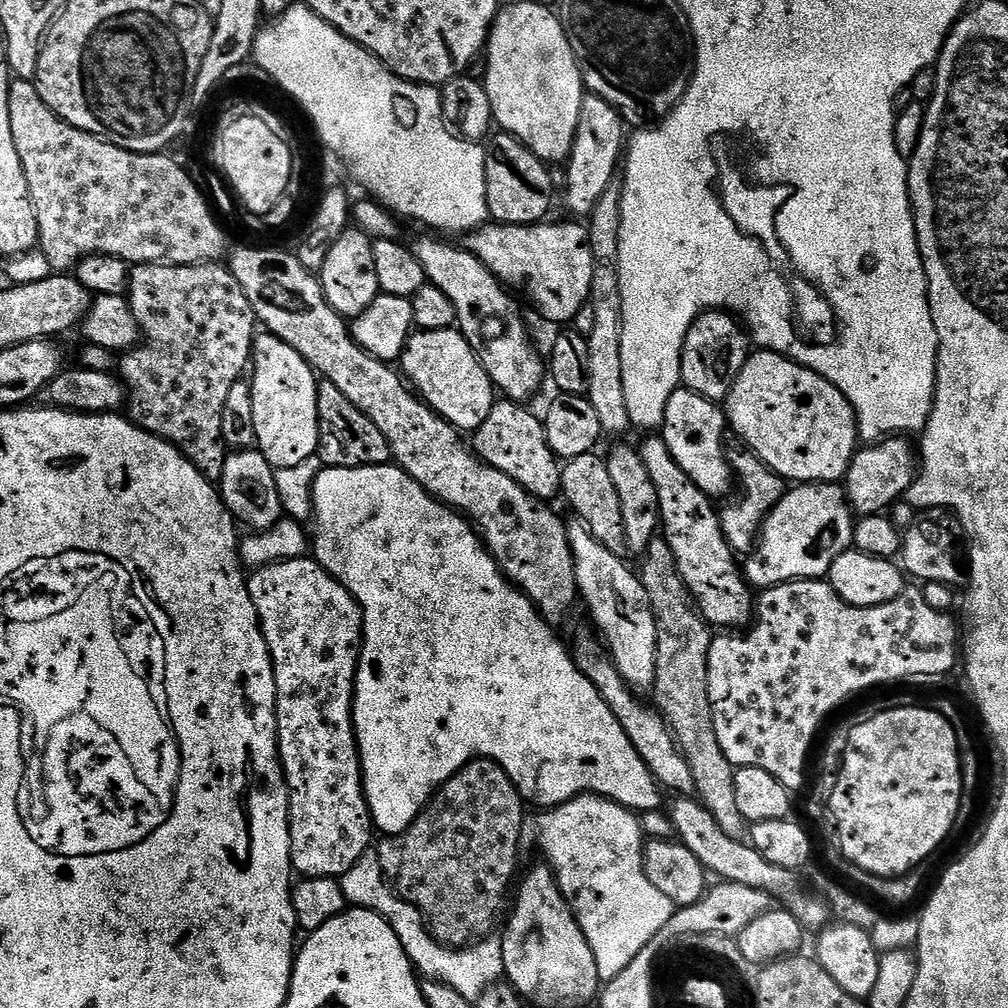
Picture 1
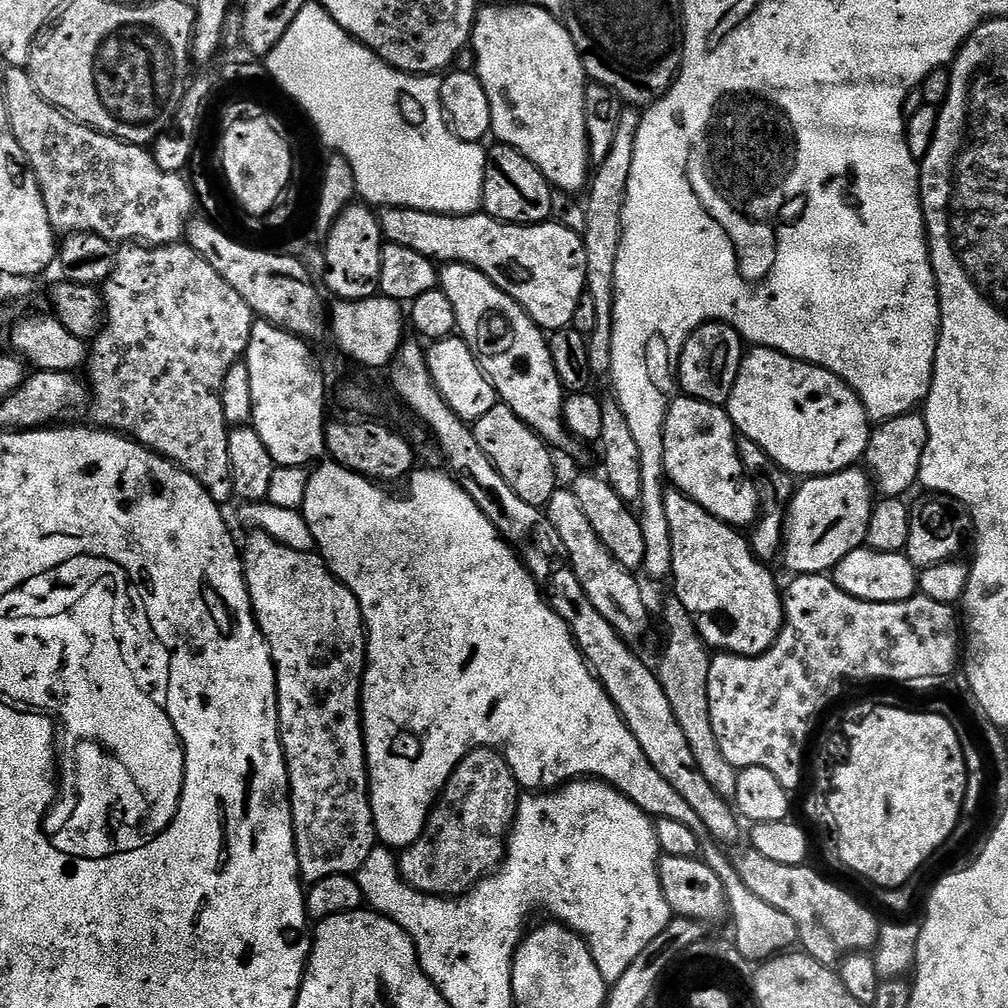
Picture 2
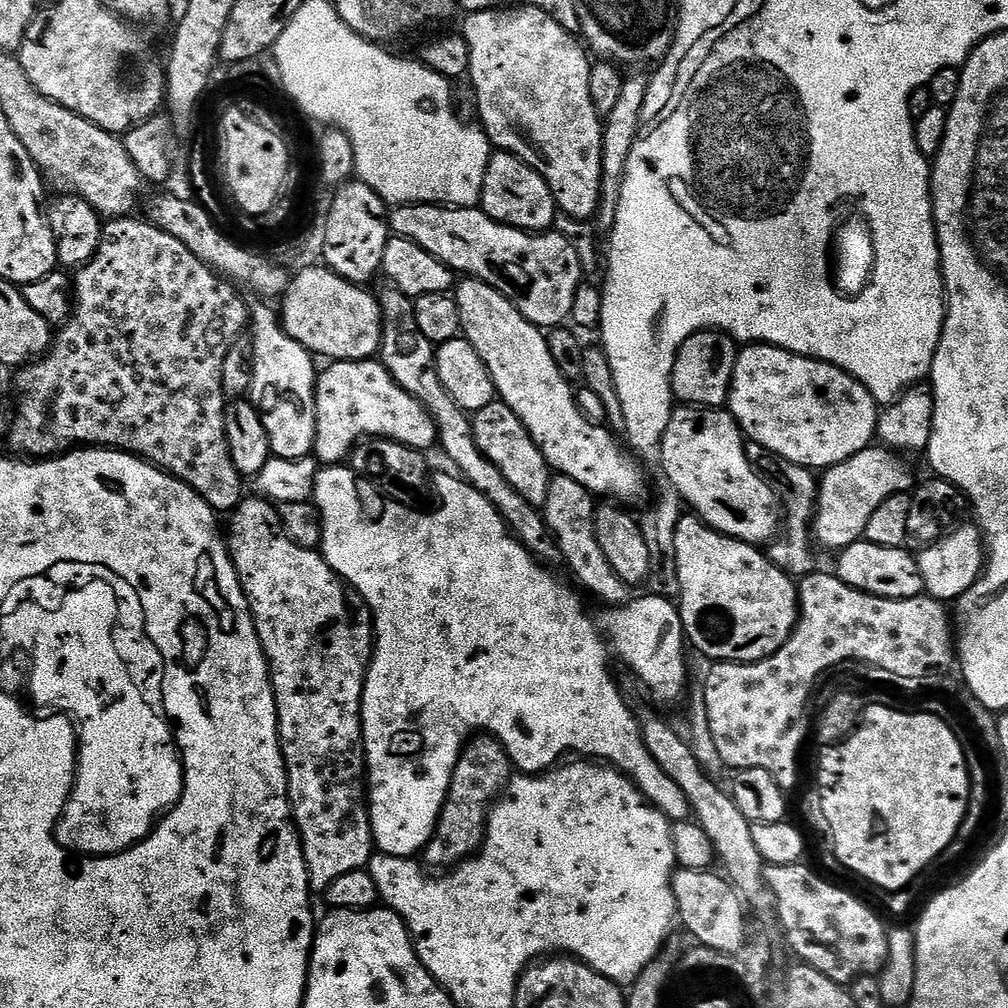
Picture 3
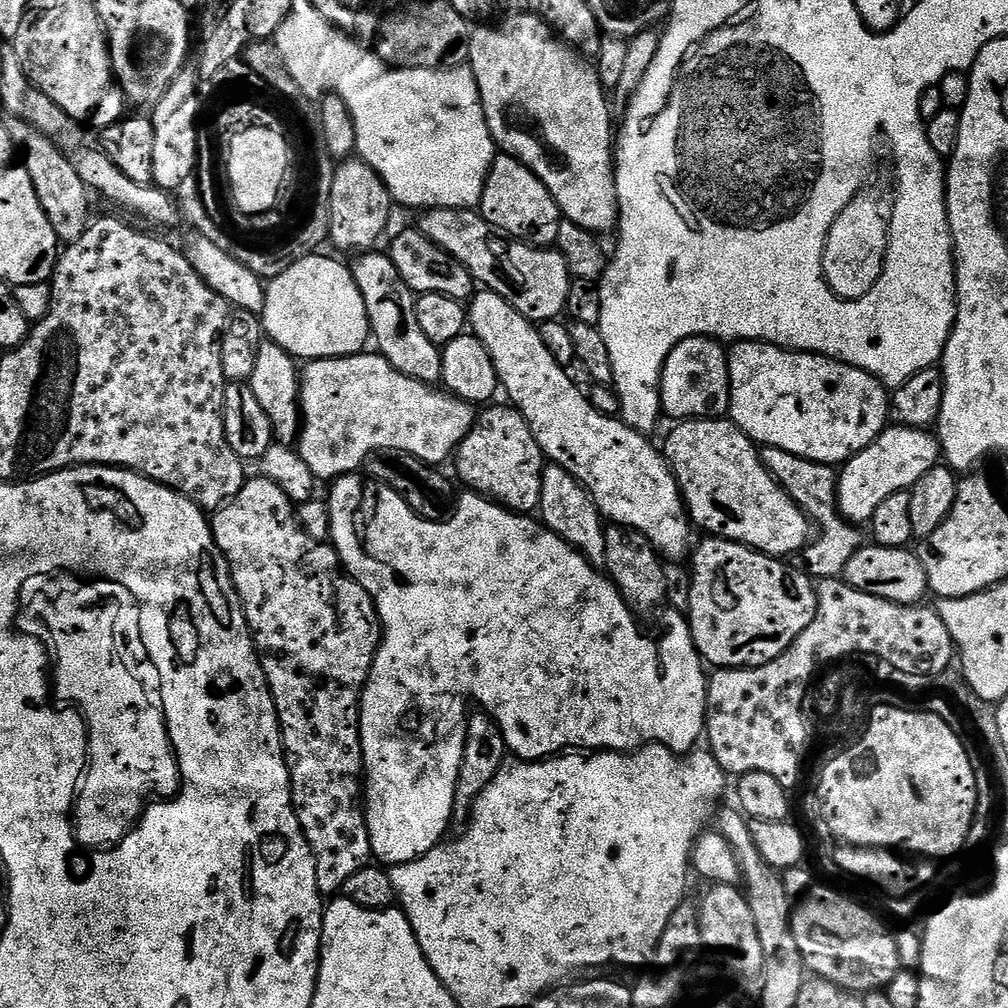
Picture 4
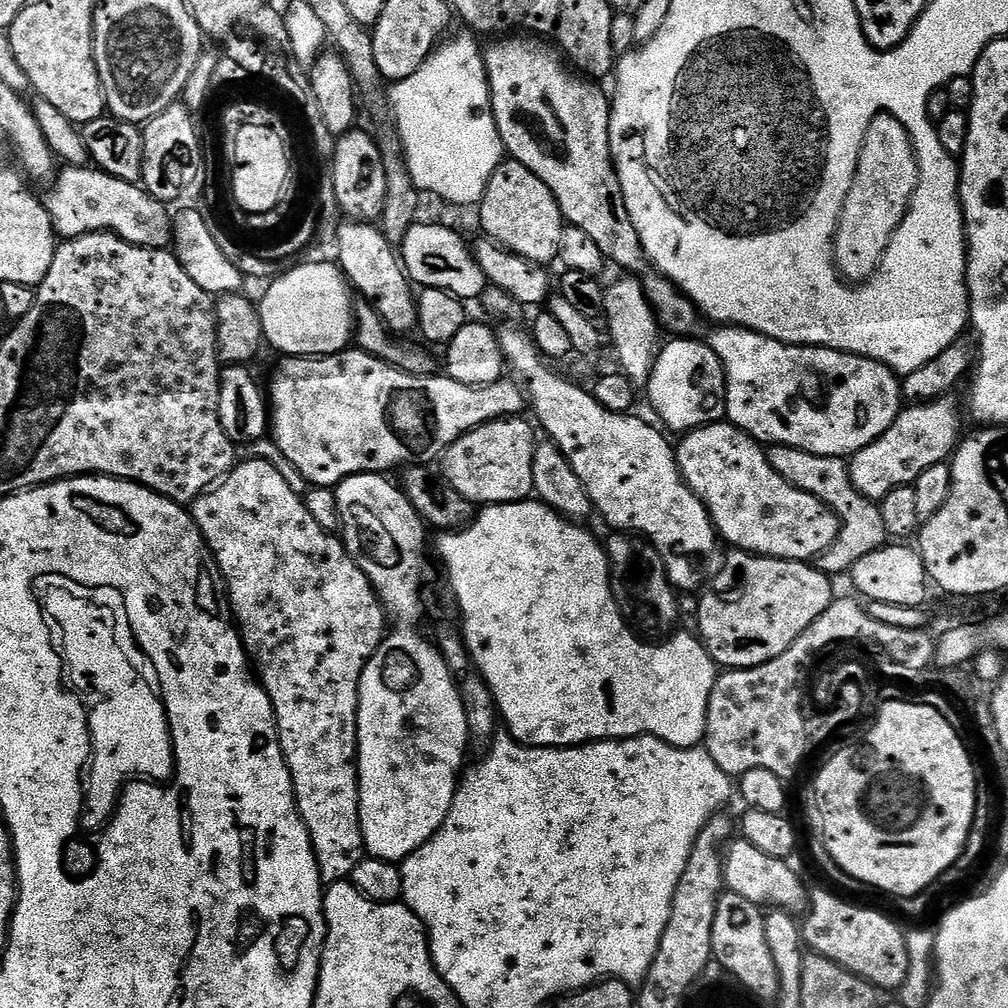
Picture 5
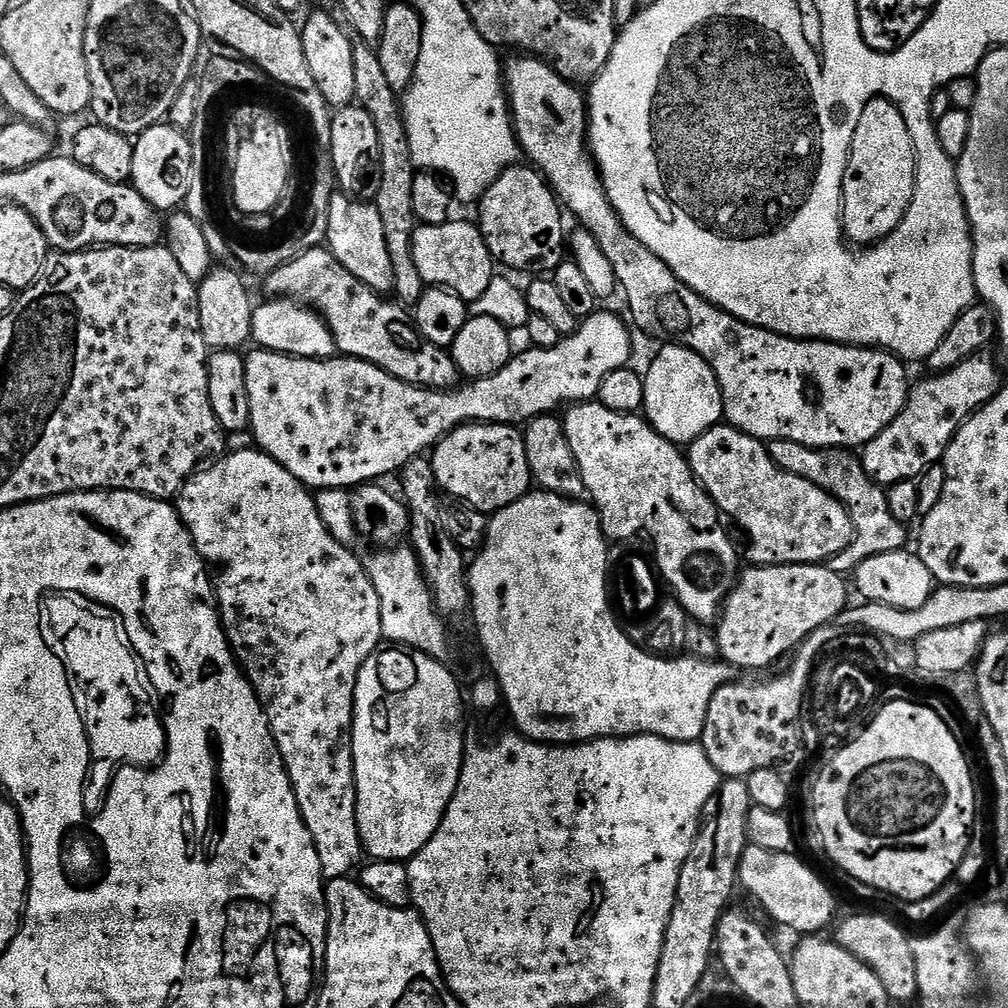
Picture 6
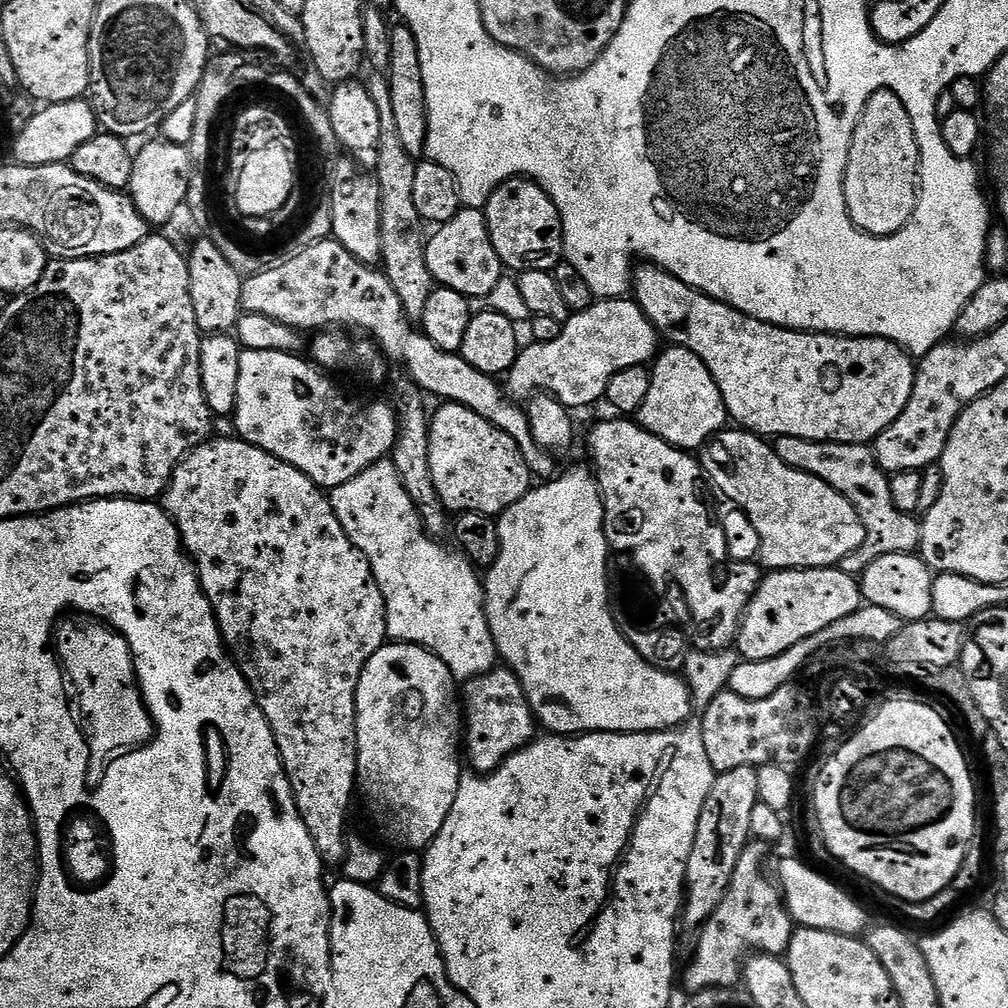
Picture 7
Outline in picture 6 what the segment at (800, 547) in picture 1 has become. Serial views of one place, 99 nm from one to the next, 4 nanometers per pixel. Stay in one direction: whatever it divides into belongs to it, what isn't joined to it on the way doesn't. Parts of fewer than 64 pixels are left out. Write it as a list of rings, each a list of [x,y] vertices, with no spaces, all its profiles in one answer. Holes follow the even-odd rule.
[[[988,354],[971,356],[966,358],[958,366],[954,366],[948,372],[937,372],[925,375],[925,380],[920,380],[911,385],[908,389],[908,401],[904,403],[904,408],[882,430],[882,434],[874,437],[869,444],[863,445],[862,459],[866,474],[870,474],[873,482],[881,486],[897,484],[903,480],[916,480],[923,476],[925,470],[941,463],[944,452],[950,446],[950,442],[956,437],[956,431],[972,417],[975,412],[986,402],[990,402],[1000,393],[1002,381],[1000,381],[1000,368],[988,357]]]

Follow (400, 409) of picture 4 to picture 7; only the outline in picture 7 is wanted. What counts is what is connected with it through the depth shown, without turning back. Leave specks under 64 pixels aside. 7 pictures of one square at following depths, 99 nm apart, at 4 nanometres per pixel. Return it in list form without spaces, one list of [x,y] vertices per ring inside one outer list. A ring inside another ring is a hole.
[[[600,298],[596,303],[592,304],[585,312],[573,312],[568,319],[563,321],[564,329],[562,334],[558,334],[558,338],[554,338],[554,342],[542,342],[541,344],[532,342],[521,347],[520,355],[516,357],[514,366],[506,374],[508,380],[508,388],[506,384],[506,392],[509,397],[515,398],[517,401],[524,402],[536,395],[537,392],[547,392],[548,395],[556,397],[558,402],[562,402],[569,410],[577,410],[576,408],[588,408],[591,404],[601,403],[606,394],[606,386],[610,382],[610,378],[614,378],[614,374],[618,374],[618,370],[626,370],[626,366],[638,366],[639,364],[647,365],[649,361],[657,355],[656,340],[658,341],[658,333],[656,327],[650,322],[650,318],[641,310],[639,304],[632,298]],[[244,350],[238,366],[238,398],[236,399],[235,435],[276,456],[282,462],[302,470],[325,490],[350,482],[375,460],[385,459],[396,441],[396,409],[384,400],[351,400],[327,371],[303,360],[303,355],[275,350]]]

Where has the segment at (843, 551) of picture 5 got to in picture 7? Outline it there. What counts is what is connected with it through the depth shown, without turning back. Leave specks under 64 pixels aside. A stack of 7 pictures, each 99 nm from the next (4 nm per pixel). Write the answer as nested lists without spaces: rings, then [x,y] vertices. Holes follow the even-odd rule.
[[[778,436],[775,437],[774,447],[778,458],[782,458],[782,462],[786,462],[786,466],[822,478],[822,482],[834,486],[834,490],[838,490],[838,494],[842,494],[842,498],[846,498],[850,502],[850,506],[854,506],[854,510],[858,510],[858,518],[862,518],[864,527],[864,541],[862,546],[858,546],[858,550],[854,550],[854,554],[850,554],[840,563],[839,567],[843,572],[859,577],[874,562],[878,562],[878,558],[882,558],[886,554],[902,554],[903,552],[912,554],[919,549],[920,520],[913,513],[903,512],[898,510],[898,506],[894,506],[894,498],[890,498],[889,473],[882,471],[877,466],[875,451],[868,444],[835,444],[806,438]]]

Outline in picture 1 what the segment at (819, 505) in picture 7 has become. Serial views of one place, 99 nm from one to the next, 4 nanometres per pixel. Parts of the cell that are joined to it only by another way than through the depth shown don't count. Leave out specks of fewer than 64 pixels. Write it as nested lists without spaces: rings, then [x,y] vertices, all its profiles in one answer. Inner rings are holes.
[[[683,386],[676,389],[676,393],[666,402],[666,418],[662,435],[666,446],[670,446],[670,454],[674,454],[674,462],[690,474],[690,482],[698,486],[707,496],[719,498],[727,497],[728,491],[733,491],[734,477],[732,468],[728,465],[726,455],[726,412],[719,403],[702,398],[696,392]]]

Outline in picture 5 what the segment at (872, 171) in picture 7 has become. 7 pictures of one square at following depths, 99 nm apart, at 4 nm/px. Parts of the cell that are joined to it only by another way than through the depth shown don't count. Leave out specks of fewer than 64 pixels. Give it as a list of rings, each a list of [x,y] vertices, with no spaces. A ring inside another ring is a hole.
[[[889,112],[878,113],[870,126],[866,126],[858,170],[840,211],[836,235],[832,237],[832,258],[837,273],[845,281],[870,280],[878,271],[890,246],[890,238],[894,238],[904,215],[908,213],[917,182],[916,151],[912,149],[912,139],[906,126],[902,126],[902,122]]]

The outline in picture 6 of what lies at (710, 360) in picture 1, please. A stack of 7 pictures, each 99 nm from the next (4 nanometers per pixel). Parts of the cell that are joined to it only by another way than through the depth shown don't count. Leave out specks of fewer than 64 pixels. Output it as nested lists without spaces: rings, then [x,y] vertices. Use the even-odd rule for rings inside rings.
[[[665,343],[652,360],[644,377],[643,415],[662,438],[677,446],[687,446],[706,430],[724,420],[724,399],[714,370],[694,350],[683,344]]]

